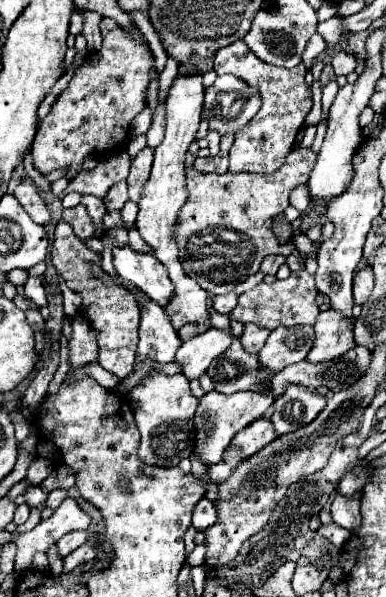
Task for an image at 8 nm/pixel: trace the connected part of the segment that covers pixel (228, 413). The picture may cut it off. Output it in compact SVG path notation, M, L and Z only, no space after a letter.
M261 387L261 391L237 391L231 395L211 391L205 393L199 399L199 407L193 417L195 425L195 445L193 445L193 457L197 457L205 467L215 465L215 461L223 459L223 453L227 451L227 445L231 445L231 437L235 433L243 431L251 421L257 421L265 415L265 411L273 405L275 397L271 397L271 389Z

